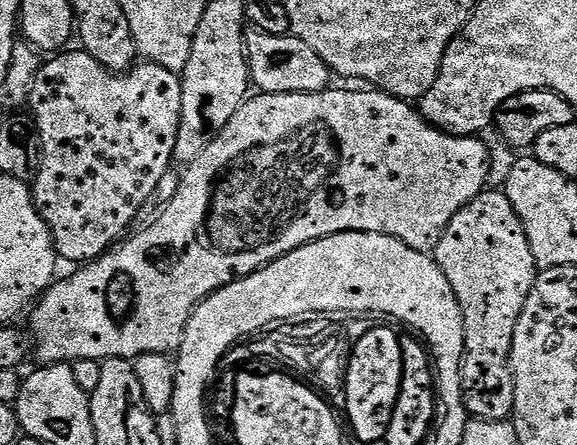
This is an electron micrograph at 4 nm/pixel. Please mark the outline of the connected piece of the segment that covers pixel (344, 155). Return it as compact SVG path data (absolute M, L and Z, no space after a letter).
M340 88L337 92L303 92L302 94L263 94L253 95L245 100L239 110L226 122L226 130L206 146L193 164L183 169L178 186L178 194L174 194L174 202L166 206L162 218L154 222L146 230L129 235L123 242L104 253L98 259L77 267L73 276L57 279L52 287L35 301L32 312L31 339L34 341L34 356L40 359L41 365L67 364L73 360L90 358L91 360L132 360L146 354L179 353L184 341L184 331L190 322L192 312L197 304L208 296L212 296L219 288L225 288L243 276L254 274L270 262L290 254L295 248L306 246L315 240L321 240L343 232L377 232L383 236L393 236L406 246L425 254L435 253L442 234L446 234L446 226L469 202L489 187L488 175L492 172L492 156L486 145L476 136L451 136L443 132L435 124L429 124L409 101L400 100L389 92L364 90L368 92L351 92L348 88Z

